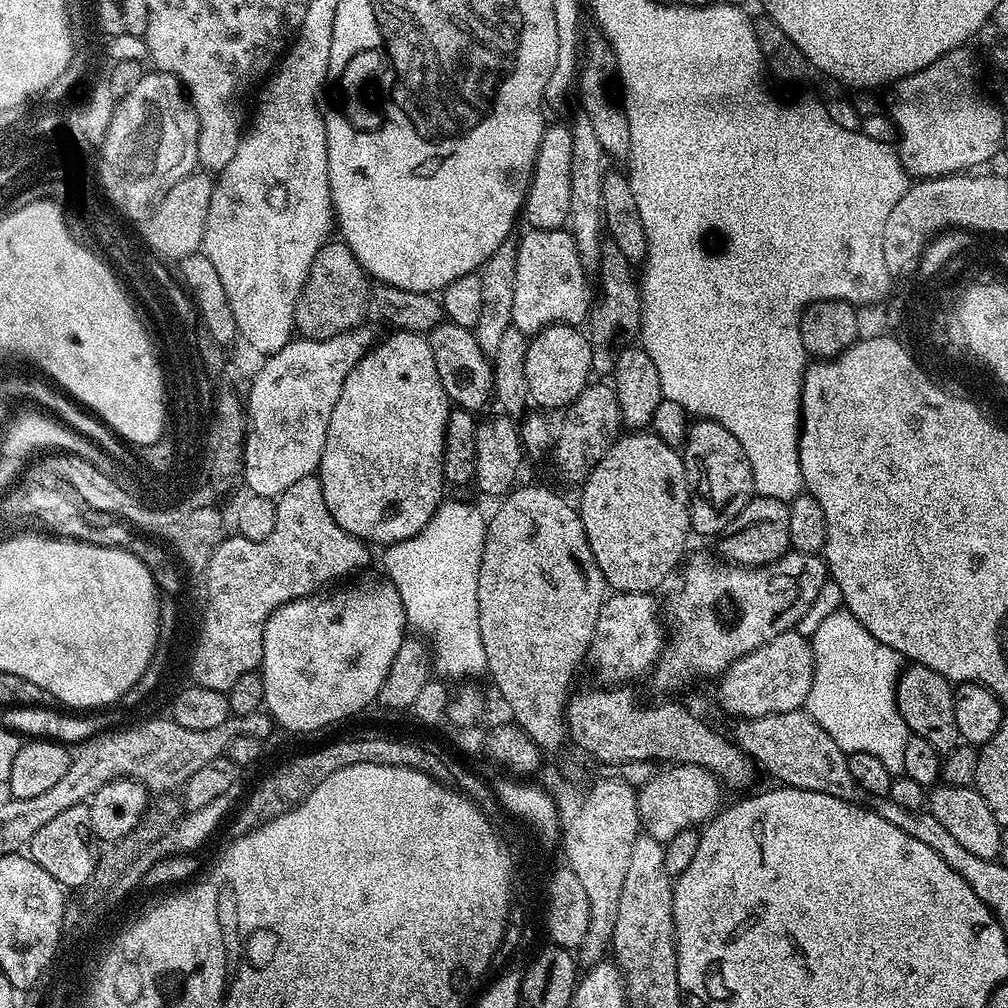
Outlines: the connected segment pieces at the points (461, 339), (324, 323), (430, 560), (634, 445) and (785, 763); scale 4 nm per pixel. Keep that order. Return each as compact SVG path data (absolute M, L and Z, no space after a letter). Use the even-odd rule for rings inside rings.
M444 320L427 335L428 345L438 369L438 378L446 390L449 401L471 412L485 406L493 397L493 372L491 361L474 338L471 329L460 327Z
M324 244L314 254L314 262L310 262L310 274L296 303L295 331L310 340L325 340L361 327L364 315L370 312L369 289L369 277L347 244Z
M445 499L440 509L410 538L397 544L387 545L384 552L383 575L392 581L402 598L407 623L416 627L421 637L430 645L432 667L435 675L448 680L463 681L465 678L480 678L488 671L486 650L482 650L482 630L478 630L478 570L482 562L482 550L486 538L485 513L480 513L464 500Z
M632 430L617 435L609 443L602 458L584 477L582 487L578 503L580 521L586 530L586 542L594 554L594 562L598 562L598 570L604 575L605 585L612 592L655 593L655 588L676 567L676 571L681 567L685 559L684 547L692 532L692 497L688 491L683 455L650 430Z
M796 709L782 714L759 716L757 719L737 721L733 741L764 771L789 788L814 790L855 803L861 799L860 788L850 773L848 757L833 738L812 717Z

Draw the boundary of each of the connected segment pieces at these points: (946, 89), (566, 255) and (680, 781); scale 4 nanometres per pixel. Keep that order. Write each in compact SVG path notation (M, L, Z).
M971 47L955 48L942 58L930 62L922 70L910 74L906 78L891 85L892 101L886 104L887 115L892 118L898 137L898 155L900 165L912 178L929 176L950 176L964 174L987 165L994 154L1001 151L1004 140L1004 116L1001 105L984 93L984 84L980 81L980 72L976 69L976 56Z
M533 228L525 231L524 237L519 237L518 240L518 266L514 270L514 310L512 311L512 327L522 333L523 336L529 338L542 331L544 328L550 328L553 324L566 324L569 326L580 326L587 321L590 315L590 299L588 300L588 282L584 278L586 268L579 260L578 248L575 245L575 240L571 233L564 228L555 228L554 230L542 230L541 228Z
M675 764L667 768L669 769L657 771L654 778L640 788L636 795L641 829L663 844L681 830L707 823L719 811L720 792L722 793L720 781L704 767Z

